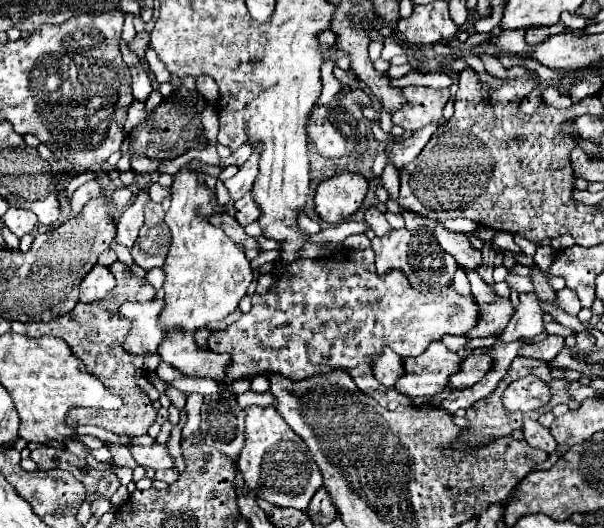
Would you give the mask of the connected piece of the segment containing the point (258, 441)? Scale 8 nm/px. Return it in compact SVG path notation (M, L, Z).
M248 406L244 434L246 442L238 458L238 470L244 476L244 486L256 490L258 498L272 504L306 510L310 498L322 486L322 474L304 440L292 432L274 406Z

